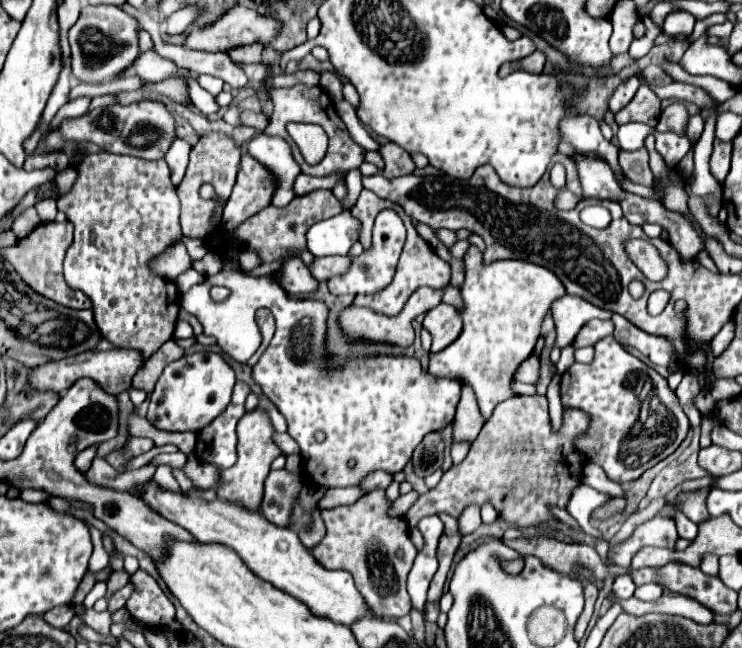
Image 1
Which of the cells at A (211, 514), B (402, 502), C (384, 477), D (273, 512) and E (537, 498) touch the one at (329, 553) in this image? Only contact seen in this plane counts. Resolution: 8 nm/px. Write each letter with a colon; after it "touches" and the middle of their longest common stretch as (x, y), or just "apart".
A: touches (347, 572)
B: touches (389, 515)
C: touches (375, 489)
D: apart
E: touches (405, 523)

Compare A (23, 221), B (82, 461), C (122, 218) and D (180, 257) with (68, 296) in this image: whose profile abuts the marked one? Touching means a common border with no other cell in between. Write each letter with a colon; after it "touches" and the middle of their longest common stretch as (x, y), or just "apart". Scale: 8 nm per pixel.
A: touches (30, 232)
B: apart
C: touches (62, 268)
D: apart

